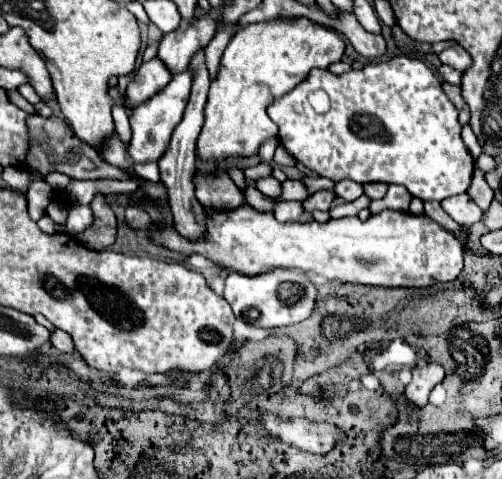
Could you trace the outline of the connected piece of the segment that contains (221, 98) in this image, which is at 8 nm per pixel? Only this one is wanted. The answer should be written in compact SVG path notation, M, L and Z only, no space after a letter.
M276 17L240 29L224 49L218 77L210 85L204 109L206 121L198 137L198 155L208 161L258 153L258 147L278 133L276 123L266 115L266 107L304 81L310 69L326 69L340 61L344 49L346 43L340 35L306 17Z

